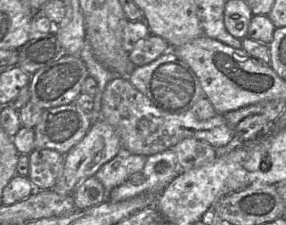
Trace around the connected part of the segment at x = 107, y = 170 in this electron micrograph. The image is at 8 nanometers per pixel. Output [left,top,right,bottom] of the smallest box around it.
[94,150,147,199]

